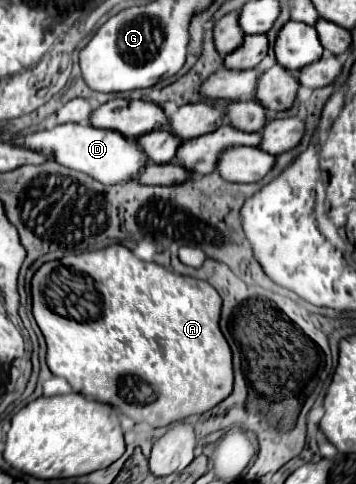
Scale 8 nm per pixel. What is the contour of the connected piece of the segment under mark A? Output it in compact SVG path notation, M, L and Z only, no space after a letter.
M111 245L97 251L85 251L79 255L63 257L61 261L49 261L41 265L41 269L35 273L31 281L31 297L33 297L33 317L47 341L47 365L53 375L67 379L67 383L73 387L75 393L81 395L93 395L101 403L109 403L117 409L121 409L123 415L131 417L135 423L147 423L151 427L165 427L175 421L181 421L189 415L201 415L209 409L213 409L217 403L227 399L233 391L233 355L227 339L223 337L219 329L219 313L221 313L221 297L219 293L201 279L185 277L179 273L173 273L157 263L145 263L137 259L127 247L123 245Z

